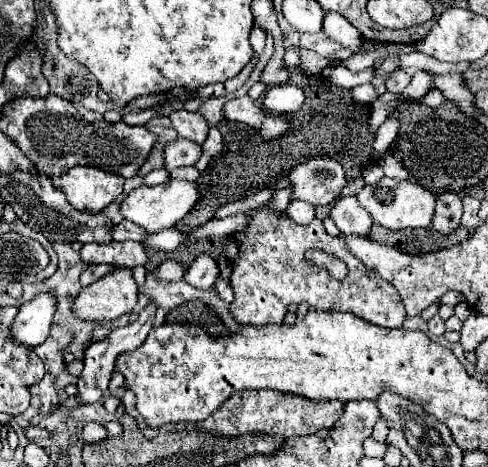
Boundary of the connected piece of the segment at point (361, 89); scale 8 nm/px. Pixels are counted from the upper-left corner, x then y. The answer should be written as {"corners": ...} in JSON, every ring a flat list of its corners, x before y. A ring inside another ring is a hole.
{"corners":[[371,84,355,86,355,88,351,88,351,92,353,92,353,98,357,102,365,102,365,104,373,104,377,100,377,96,379,96,377,90,375,90,375,86,371,86]]}

